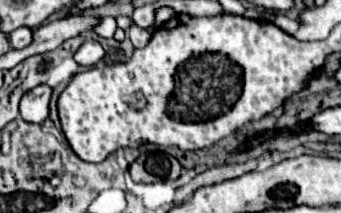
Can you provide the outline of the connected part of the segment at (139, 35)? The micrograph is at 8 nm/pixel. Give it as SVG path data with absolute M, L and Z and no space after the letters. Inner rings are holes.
M135 24L129 28L129 37L135 49L143 48L149 42L151 34Z

